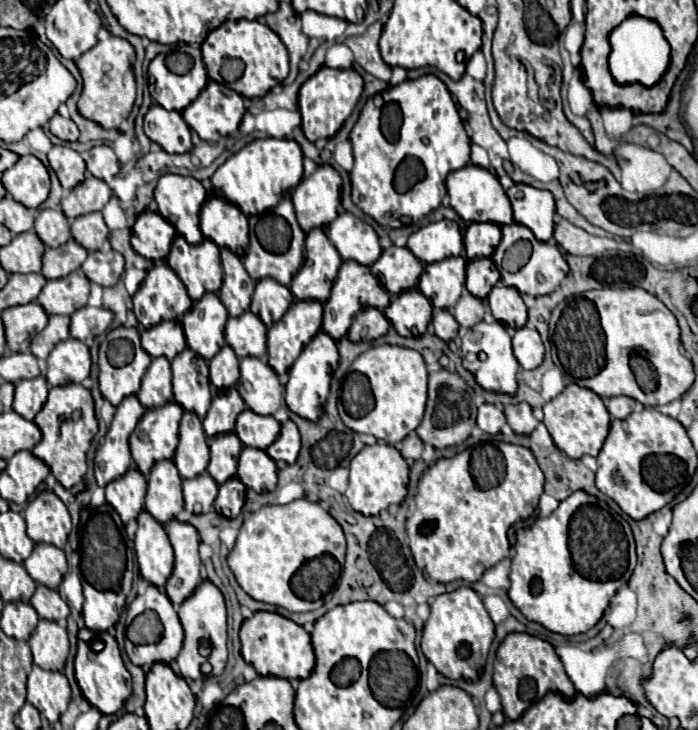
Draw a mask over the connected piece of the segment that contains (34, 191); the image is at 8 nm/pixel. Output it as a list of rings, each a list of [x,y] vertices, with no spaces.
[[[20,156],[20,160],[2,176],[8,194],[26,208],[38,208],[50,194],[50,176],[36,156]]]

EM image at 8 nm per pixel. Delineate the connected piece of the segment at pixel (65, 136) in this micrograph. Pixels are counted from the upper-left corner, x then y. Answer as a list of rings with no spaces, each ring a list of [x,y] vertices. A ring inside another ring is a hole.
[[[56,114],[56,116],[50,120],[50,132],[52,132],[54,136],[58,136],[60,140],[64,140],[64,142],[76,142],[78,136],[80,136],[78,126],[76,126],[70,118],[62,118],[60,114]]]

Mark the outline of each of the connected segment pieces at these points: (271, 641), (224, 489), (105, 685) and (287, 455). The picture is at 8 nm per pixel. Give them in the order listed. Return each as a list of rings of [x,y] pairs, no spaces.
[[[256,612],[250,620],[244,620],[240,628],[240,640],[244,660],[252,664],[260,676],[304,680],[314,670],[314,648],[310,634],[302,626],[276,612]]]
[[[230,478],[220,486],[214,508],[226,518],[236,518],[244,506],[244,500],[246,500],[246,486],[238,478]]]
[[[82,628],[78,632],[78,652],[76,652],[76,680],[86,696],[86,700],[100,712],[100,714],[116,714],[124,702],[130,698],[130,674],[122,662],[120,648],[108,632],[92,632]]]
[[[288,420],[286,424],[282,424],[280,436],[276,438],[274,444],[268,446],[266,454],[276,462],[282,460],[286,464],[294,464],[298,458],[298,452],[300,452],[300,434],[298,434],[296,424]]]

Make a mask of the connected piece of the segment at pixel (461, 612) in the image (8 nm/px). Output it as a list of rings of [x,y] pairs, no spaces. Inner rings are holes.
[[[462,586],[450,594],[436,596],[430,604],[430,618],[424,624],[422,652],[434,668],[450,680],[478,680],[488,658],[488,650],[494,640],[494,622],[490,620],[482,598],[470,588]],[[466,644],[470,648],[468,658],[458,656],[458,648]]]

